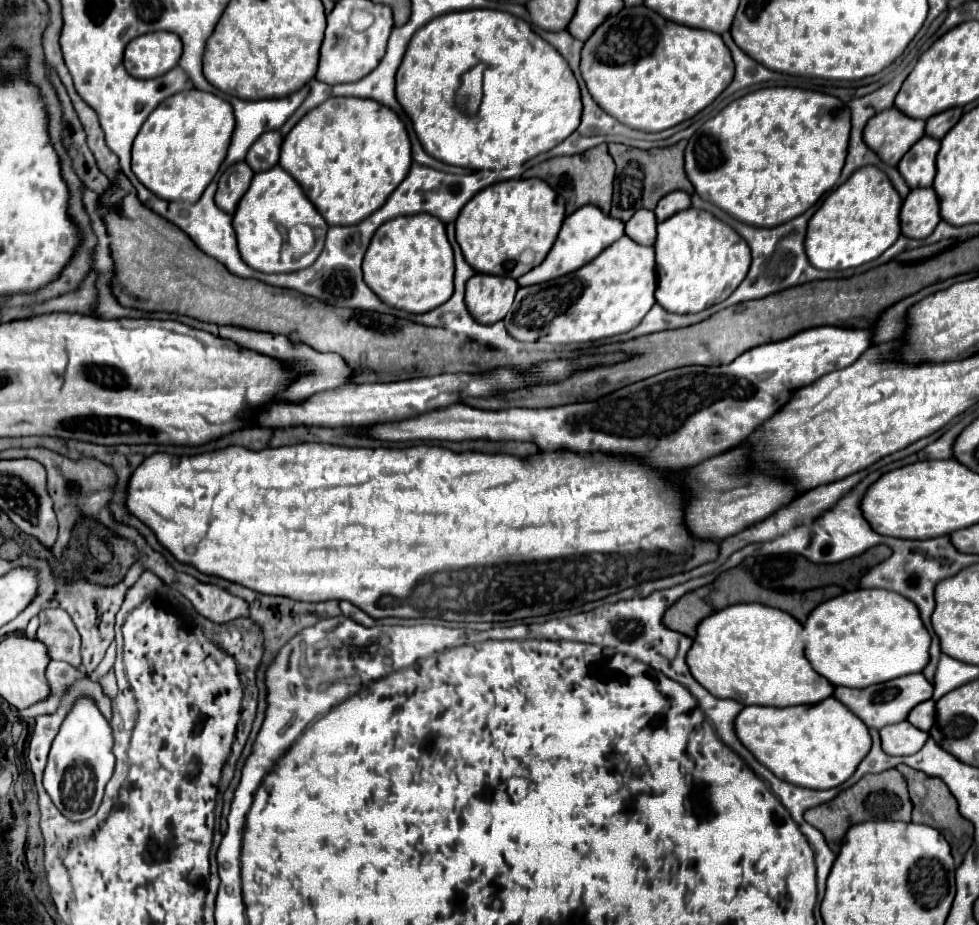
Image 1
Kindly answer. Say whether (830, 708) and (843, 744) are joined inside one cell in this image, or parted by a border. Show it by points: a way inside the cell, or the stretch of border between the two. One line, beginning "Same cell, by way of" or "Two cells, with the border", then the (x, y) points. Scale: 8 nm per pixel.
Same cell, by way of (837, 724)

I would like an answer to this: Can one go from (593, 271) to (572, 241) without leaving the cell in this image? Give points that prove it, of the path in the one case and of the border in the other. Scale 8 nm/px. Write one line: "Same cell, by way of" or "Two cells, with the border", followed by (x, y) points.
Two cells, with the border (551, 280), (565, 276), (585, 266), (588, 262), (595, 260), (596, 256), (599, 256), (608, 246), (615, 244), (616, 240), (619, 239)

